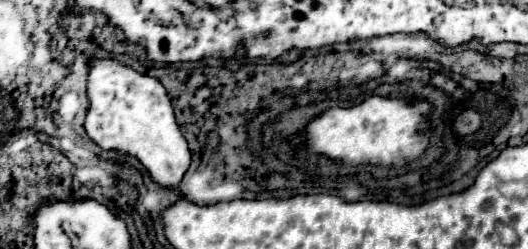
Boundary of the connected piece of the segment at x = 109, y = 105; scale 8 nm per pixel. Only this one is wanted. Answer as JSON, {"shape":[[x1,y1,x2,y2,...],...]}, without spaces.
{"shape":[[91,55,89,57,87,95,91,101,91,107,89,107,89,113,85,119,85,131,99,147,117,149,117,151,135,155,147,167,153,181,157,181,163,187,175,187,181,181,183,173,187,171,187,167,191,163,191,153,189,153,187,141,183,139,179,125,175,121,167,91,157,77,143,75,143,73,135,71,133,67,119,63,117,59,99,59,97,55]]}

